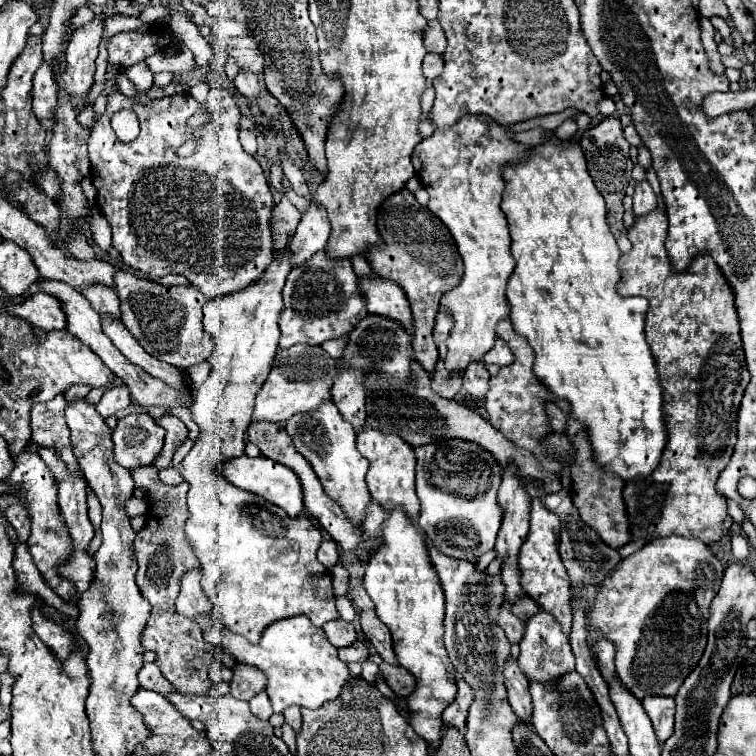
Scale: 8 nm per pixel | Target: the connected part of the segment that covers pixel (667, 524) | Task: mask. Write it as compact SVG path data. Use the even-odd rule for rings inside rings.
M655 210L653 214L649 216L641 216L639 220L635 220L635 226L629 230L629 240L633 244L631 252L623 254L617 262L619 266L619 272L621 272L621 280L617 282L617 292L621 296L643 296L649 300L649 310L645 314L645 338L647 338L647 344L653 352L653 358L655 358L655 364L657 364L657 372L659 372L659 380L661 380L661 386L663 386L663 394L665 394L665 402L663 402L663 420L665 420L665 428L667 428L667 444L663 448L663 456L661 456L661 462L659 462L659 468L655 472L649 474L649 478L641 478L641 480L631 480L631 482L625 482L625 488L623 488L623 500L625 500L625 510L627 510L627 518L629 518L629 532L631 532L631 542L637 542L637 540L653 540L653 538L659 538L659 536L683 536L683 538L697 538L701 540L703 544L713 544L717 540L721 540L723 536L729 534L731 526L733 526L733 520L727 512L727 502L723 496L717 494L715 490L715 482L721 474L721 470L727 466L729 458L731 458L731 452L733 452L733 446L735 446L735 440L737 440L737 412L739 412L739 404L741 404L741 398L743 398L743 392L749 384L749 372L747 372L747 366L745 366L745 356L743 356L743 346L741 346L741 334L739 334L739 320L737 320L737 312L735 312L735 298L733 298L733 290L729 288L727 280L723 278L721 270L717 268L717 264L713 262L713 258L709 254L705 256L697 256L689 270L687 272L673 272L671 264L669 264L669 258L667 258L667 250L665 250L665 238L667 238L667 216L663 214L663 210Z

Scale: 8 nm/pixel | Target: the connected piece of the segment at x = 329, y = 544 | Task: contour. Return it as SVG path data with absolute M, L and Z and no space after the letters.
M323 540L321 548L319 548L319 552L317 552L317 558L319 558L319 562L321 562L323 566L333 568L333 566L337 564L337 560L339 560L337 544L335 544L333 540Z

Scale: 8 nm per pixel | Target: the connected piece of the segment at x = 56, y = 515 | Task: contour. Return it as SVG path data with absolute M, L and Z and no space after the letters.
M25 448L15 458L15 468L7 482L23 486L15 494L27 500L25 506L29 508L29 514L31 514L31 536L27 540L27 546L33 556L33 562L37 564L41 576L51 586L51 590L57 596L61 596L63 600L71 600L77 594L77 586L73 584L73 580L61 576L59 568L57 568L57 564L61 564L61 560L65 560L65 556L69 556L69 536L65 536L65 524L61 524L61 512L57 508L57 488L53 484L53 476L51 476L49 468L35 452L29 452Z

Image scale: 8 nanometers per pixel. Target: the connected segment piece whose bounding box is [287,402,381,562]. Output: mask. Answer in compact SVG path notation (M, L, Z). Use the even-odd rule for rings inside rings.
M323 402L319 406L319 410L315 410L315 412L295 414L293 418L289 418L287 432L293 438L297 452L303 454L309 460L309 464L313 466L327 496L333 498L333 502L337 502L341 506L341 510L353 522L353 526L361 528L361 532L365 534L365 552L361 552L361 560L367 562L369 556L373 556L373 552L377 552L377 544L381 544L381 536L369 536L363 530L365 514L367 514L367 508L373 502L373 498L365 484L365 474L367 474L369 462L359 454L359 450L355 446L353 426L341 418L341 414L333 402Z

